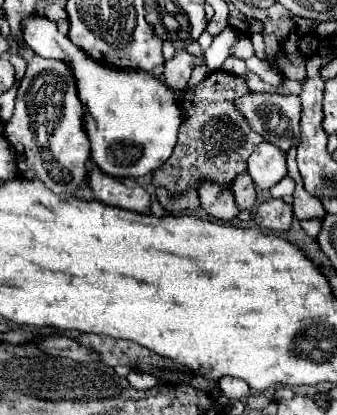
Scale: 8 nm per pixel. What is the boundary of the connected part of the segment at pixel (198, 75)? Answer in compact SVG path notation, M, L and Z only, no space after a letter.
M198 66L198 68L194 68L194 72L192 72L190 80L186 82L186 88L184 88L184 92L188 92L192 86L196 88L196 84L200 84L200 82L206 78L206 74L208 74L208 68L206 68L206 66Z

